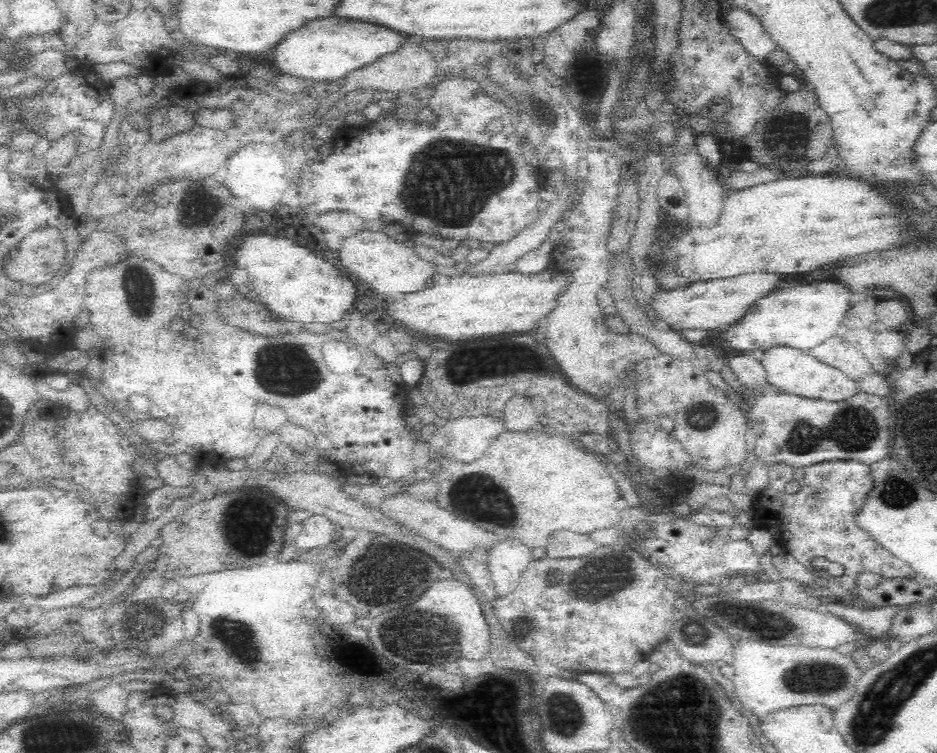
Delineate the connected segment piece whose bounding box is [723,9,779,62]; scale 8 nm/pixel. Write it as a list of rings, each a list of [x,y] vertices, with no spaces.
[[[724,9],[724,22],[730,33],[740,40],[746,50],[762,62],[770,61],[778,46],[765,32],[758,18],[739,9]]]

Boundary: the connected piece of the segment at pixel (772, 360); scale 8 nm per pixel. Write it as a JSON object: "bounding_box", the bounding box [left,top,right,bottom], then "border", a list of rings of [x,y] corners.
{"bounding_box":[760,348,859,402],"border":[[[772,348],[766,354],[760,353],[760,361],[766,371],[767,384],[782,388],[788,394],[798,394],[798,396],[808,396],[818,400],[830,402],[844,402],[859,393],[858,383],[844,374],[841,370],[826,363],[820,362],[813,356],[808,356],[800,350],[792,348]]]}

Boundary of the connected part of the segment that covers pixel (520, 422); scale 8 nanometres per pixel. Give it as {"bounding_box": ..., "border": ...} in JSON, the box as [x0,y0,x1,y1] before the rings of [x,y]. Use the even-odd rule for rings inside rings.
{"bounding_box":[499,396,546,432],"border":[[[514,396],[506,404],[506,414],[499,414],[504,428],[510,432],[528,432],[538,420],[546,420],[543,406],[530,397]],[[504,416],[504,418],[502,418]]]}

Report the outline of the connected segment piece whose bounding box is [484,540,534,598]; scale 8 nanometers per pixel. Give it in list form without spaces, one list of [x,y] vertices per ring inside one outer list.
[[[520,540],[502,542],[488,554],[484,556],[498,598],[509,595],[518,588],[522,572],[526,570],[530,560],[534,560],[530,550]]]

